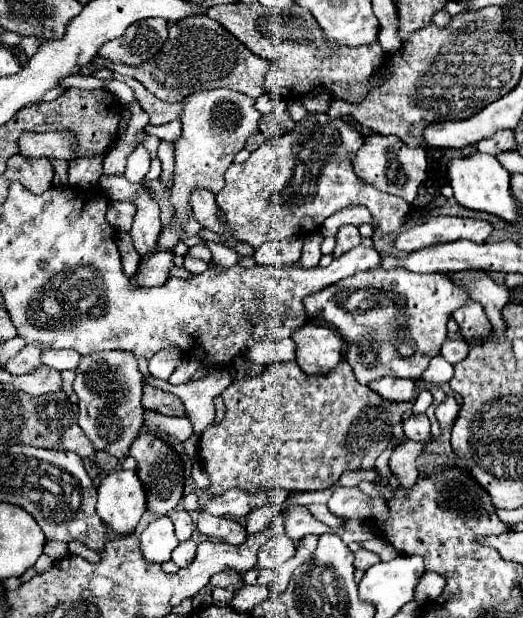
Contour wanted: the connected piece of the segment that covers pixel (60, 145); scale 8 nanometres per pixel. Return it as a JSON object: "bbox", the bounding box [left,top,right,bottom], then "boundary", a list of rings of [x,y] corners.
{"bbox":[17,131,75,159],"boundary":[[[25,131],[17,139],[19,153],[25,157],[53,157],[53,159],[75,159],[71,145],[75,143],[73,133],[51,131],[51,133],[33,133]]]}

